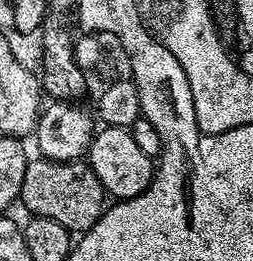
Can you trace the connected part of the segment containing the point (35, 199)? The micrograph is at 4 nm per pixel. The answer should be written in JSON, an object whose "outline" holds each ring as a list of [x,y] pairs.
{"outline":[[[41,155],[35,156],[24,171],[24,187],[20,198],[26,204],[27,214],[56,219],[71,234],[81,235],[88,232],[102,218],[108,205],[106,189],[96,179],[96,171],[85,160],[50,161]]]}

